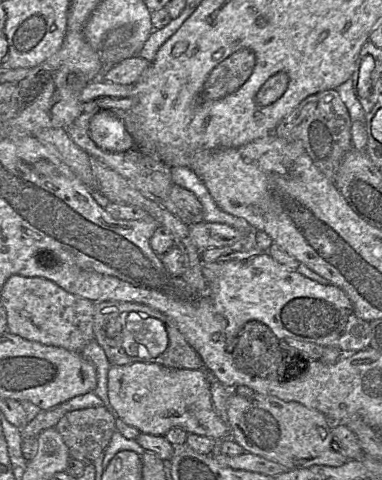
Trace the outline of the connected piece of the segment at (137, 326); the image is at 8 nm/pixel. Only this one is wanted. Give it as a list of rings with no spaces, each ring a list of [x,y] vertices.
[[[127,313],[123,336],[127,336],[127,332],[138,344],[136,349],[125,350],[128,355],[157,357],[167,348],[168,336],[163,322],[147,314]]]

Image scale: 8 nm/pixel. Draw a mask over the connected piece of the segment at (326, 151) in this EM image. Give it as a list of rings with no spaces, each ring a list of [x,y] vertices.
[[[336,89],[326,90],[311,95],[304,99],[289,115],[287,115],[276,127],[274,134],[277,137],[299,141],[305,152],[311,158],[315,166],[334,182],[336,173],[345,154],[352,149],[351,123],[349,112]]]

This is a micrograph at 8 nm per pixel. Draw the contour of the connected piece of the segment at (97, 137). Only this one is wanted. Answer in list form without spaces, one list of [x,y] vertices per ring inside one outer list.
[[[99,110],[91,117],[89,135],[105,151],[125,152],[135,147],[124,121],[112,110]]]

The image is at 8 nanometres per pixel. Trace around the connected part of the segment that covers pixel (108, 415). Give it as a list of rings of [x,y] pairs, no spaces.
[[[102,405],[67,412],[55,425],[55,429],[67,445],[70,457],[88,464],[93,463],[108,446],[116,430],[115,423],[116,416]]]

